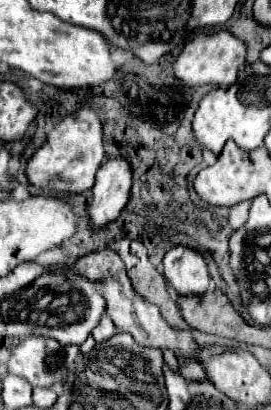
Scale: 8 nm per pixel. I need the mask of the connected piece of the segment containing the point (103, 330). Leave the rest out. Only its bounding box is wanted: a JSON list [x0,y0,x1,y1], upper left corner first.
[91,313,115,343]

